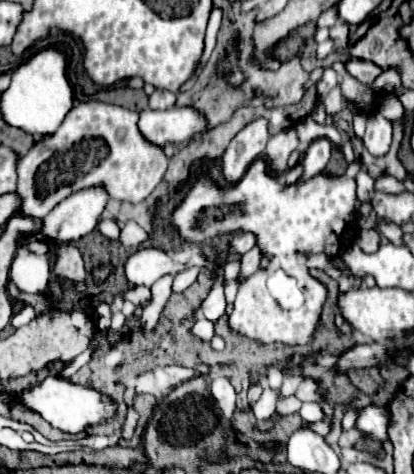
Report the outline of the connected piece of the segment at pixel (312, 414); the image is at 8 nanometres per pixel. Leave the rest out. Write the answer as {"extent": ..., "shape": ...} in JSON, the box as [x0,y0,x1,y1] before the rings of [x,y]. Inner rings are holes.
{"extent":[299,403,323,423],"shape":[[[303,403],[299,415],[301,415],[303,423],[315,423],[315,421],[321,421],[323,419],[323,413],[321,413],[319,403]]]}

